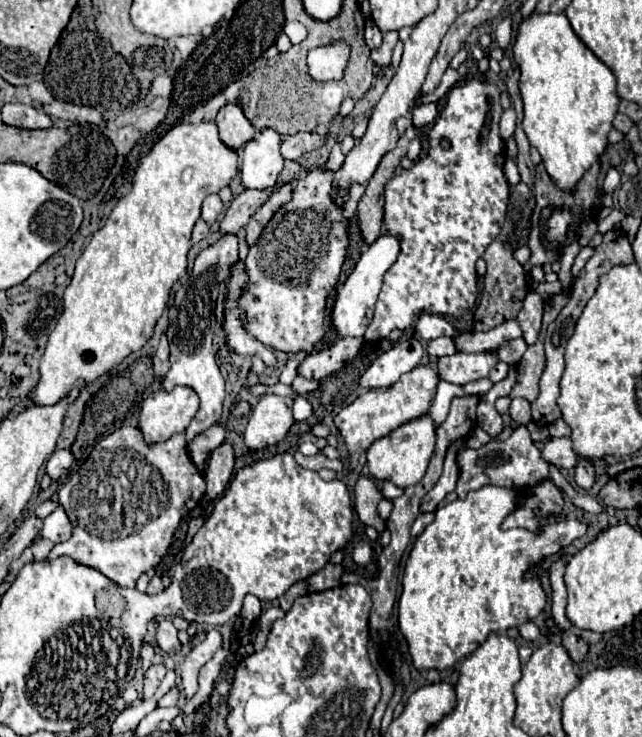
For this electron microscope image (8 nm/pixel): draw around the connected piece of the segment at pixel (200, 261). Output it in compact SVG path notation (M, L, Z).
M225 233L219 241L215 241L213 245L205 247L199 251L199 255L195 257L195 265L193 271L189 273L189 277L183 281L183 285L179 287L179 291L175 293L175 301L169 307L169 329L167 329L167 337L169 337L169 347L171 347L171 367L167 371L167 375L163 377L163 389L169 391L175 385L187 385L193 387L195 393L201 399L201 407L197 417L193 417L193 421L189 423L189 429L185 431L187 441L191 441L197 433L205 431L207 427L219 423L221 419L221 405L223 405L223 397L225 397L225 379L219 371L219 365L215 361L215 353L213 353L213 323L215 321L215 301L219 297L219 293L225 289L225 281L229 279L231 267L239 261L237 257L237 235Z

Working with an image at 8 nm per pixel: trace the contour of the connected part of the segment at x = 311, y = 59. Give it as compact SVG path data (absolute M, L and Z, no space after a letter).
M341 39L329 45L315 47L307 53L307 73L317 83L325 83L331 79L339 81L343 79L349 55L351 55L351 49Z

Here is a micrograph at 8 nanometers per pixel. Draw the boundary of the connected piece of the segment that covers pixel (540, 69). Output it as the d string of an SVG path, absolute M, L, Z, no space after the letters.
M537 13L521 19L513 43L513 59L521 71L519 89L525 107L523 129L533 147L539 149L545 169L561 189L575 189L583 173L599 159L607 147L607 133L611 131L611 121L619 107L619 97L615 91L615 75L611 69L577 37L565 13Z

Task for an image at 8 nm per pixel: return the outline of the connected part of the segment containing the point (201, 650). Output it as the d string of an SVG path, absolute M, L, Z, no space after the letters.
M215 629L207 631L207 637L185 657L181 667L181 681L185 689L185 697L191 699L197 691L197 673L199 669L213 657L213 653L221 647L221 633Z

